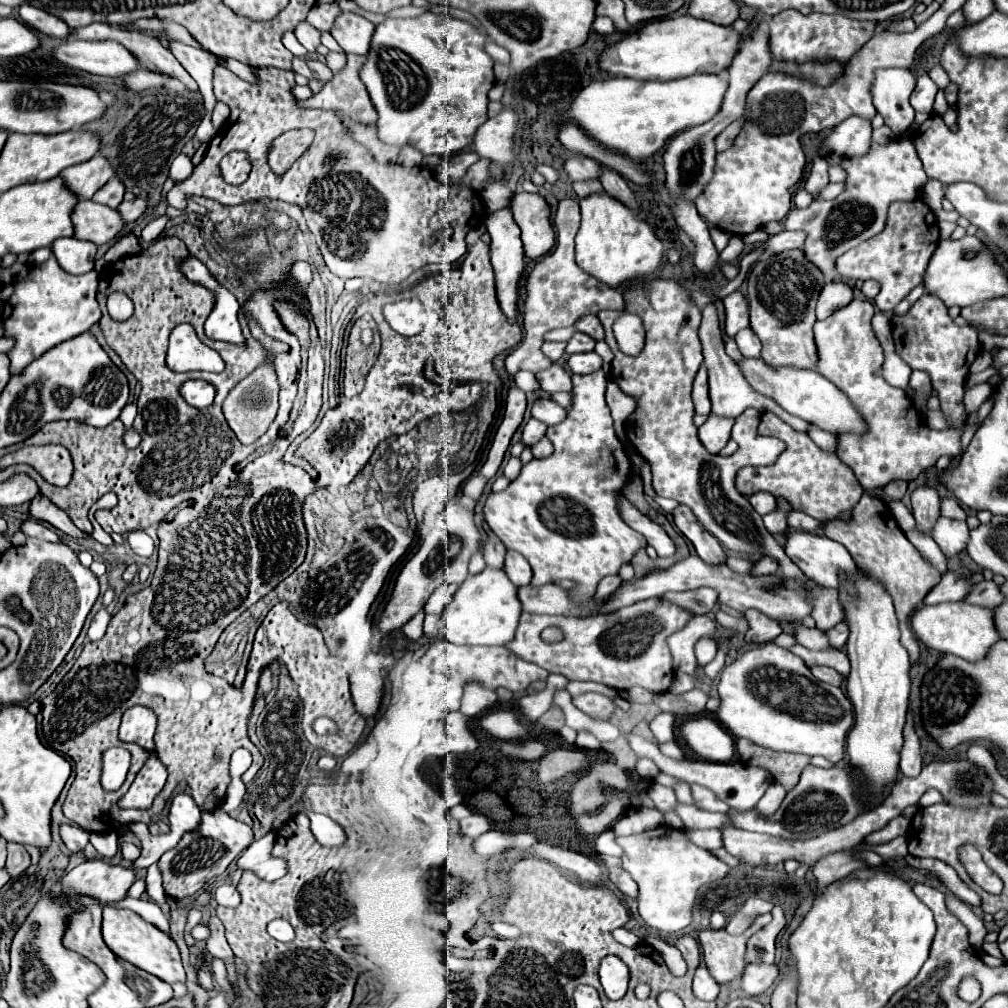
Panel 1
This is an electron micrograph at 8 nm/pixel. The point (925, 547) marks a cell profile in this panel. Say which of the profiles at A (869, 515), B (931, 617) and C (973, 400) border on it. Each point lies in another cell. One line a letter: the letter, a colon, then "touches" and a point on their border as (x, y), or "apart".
A: touches (921, 554)
B: apart
C: apart

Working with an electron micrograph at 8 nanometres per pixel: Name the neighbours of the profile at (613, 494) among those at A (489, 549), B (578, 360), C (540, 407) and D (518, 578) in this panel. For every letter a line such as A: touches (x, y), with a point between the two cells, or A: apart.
A: touches (497, 536)
B: touches (586, 373)
C: touches (560, 421)
D: touches (526, 560)

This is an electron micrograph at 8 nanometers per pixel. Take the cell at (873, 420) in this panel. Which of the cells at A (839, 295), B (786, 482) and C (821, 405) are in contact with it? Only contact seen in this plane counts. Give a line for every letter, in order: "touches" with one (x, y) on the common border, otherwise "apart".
A: touches (835, 310)
B: touches (851, 469)
C: touches (850, 402)

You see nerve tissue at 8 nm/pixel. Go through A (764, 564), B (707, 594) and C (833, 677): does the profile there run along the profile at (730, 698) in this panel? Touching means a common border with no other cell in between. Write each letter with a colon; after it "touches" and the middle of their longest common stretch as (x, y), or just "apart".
A: apart
B: apart
C: touches (820, 680)

